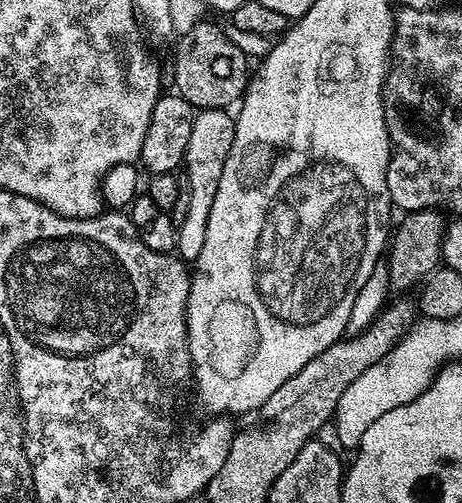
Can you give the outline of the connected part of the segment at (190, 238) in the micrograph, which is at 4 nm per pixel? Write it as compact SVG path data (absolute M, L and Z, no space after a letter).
M228 109L197 110L193 115L191 140L187 140L187 152L183 163L183 181L189 187L187 216L177 222L176 257L186 264L197 261L207 237L207 216L211 216L211 204L215 204L215 192L219 192L219 179L223 177L223 164L231 156L231 144L235 144L237 119Z

